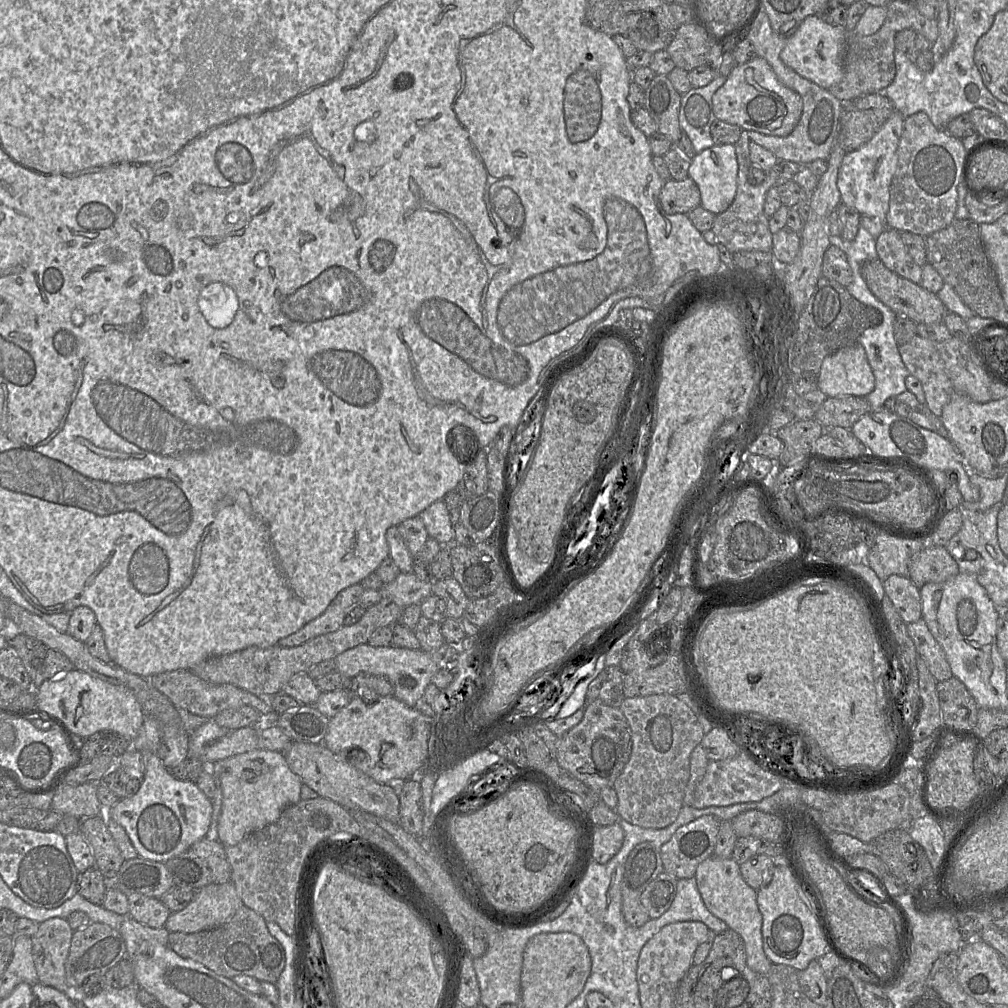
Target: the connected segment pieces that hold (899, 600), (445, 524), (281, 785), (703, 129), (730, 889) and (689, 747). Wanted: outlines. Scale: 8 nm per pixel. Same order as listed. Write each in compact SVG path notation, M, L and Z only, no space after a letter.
M891 575L883 581L883 587L906 624L922 619L920 592L908 576Z
M441 499L432 503L418 515L425 525L429 537L441 545L454 543L454 530L446 503Z
M255 749L207 765L222 789L223 801L218 822L219 841L234 846L249 834L278 820L288 806L298 803L302 780L289 767L282 752Z
M717 74L706 86L692 87L681 95L679 124L681 130L689 137L696 153L715 145L710 132L711 125L716 119L712 96L725 81L725 76Z
M713 854L698 865L694 877L706 908L743 939L748 966L761 975L767 975L772 963L763 950L763 919L757 906L757 890L745 882L739 866L732 858L718 858Z
M653 694L625 698L620 706L631 730L629 761L615 780L616 813L625 821L647 829L663 829L678 817L690 777L690 755L704 737L693 711L676 696Z

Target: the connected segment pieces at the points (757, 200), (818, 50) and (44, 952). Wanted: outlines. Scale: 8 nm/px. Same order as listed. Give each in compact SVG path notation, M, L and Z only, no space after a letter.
M742 130L738 141L734 144L738 162L737 190L732 204L722 213L715 215L711 231L717 241L724 245L731 253L739 251L772 250L772 236L769 229L769 218L764 213L764 203L768 190L777 184L776 169L766 171L764 181L759 185L752 185L748 181L748 170L751 166L747 130Z
M808 16L786 39L780 59L801 77L823 89L829 89L844 76L843 55L846 39L847 32L843 26L830 25L821 16Z
M54 917L39 924L37 932L31 937L39 983L71 993L65 976L65 962L73 932L64 918Z

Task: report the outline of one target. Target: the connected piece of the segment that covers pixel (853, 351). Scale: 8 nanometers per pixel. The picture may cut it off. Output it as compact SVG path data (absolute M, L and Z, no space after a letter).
M859 343L828 355L817 375L817 388L827 397L866 397L874 387L872 369Z

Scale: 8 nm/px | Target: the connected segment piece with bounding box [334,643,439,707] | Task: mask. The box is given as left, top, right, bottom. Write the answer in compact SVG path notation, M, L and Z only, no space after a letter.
M368 643L357 645L334 658L335 671L348 678L359 673L370 673L382 676L393 685L393 696L409 707L415 707L426 687L431 683L433 675L439 670L430 653L422 649L409 649L393 646L371 646Z

